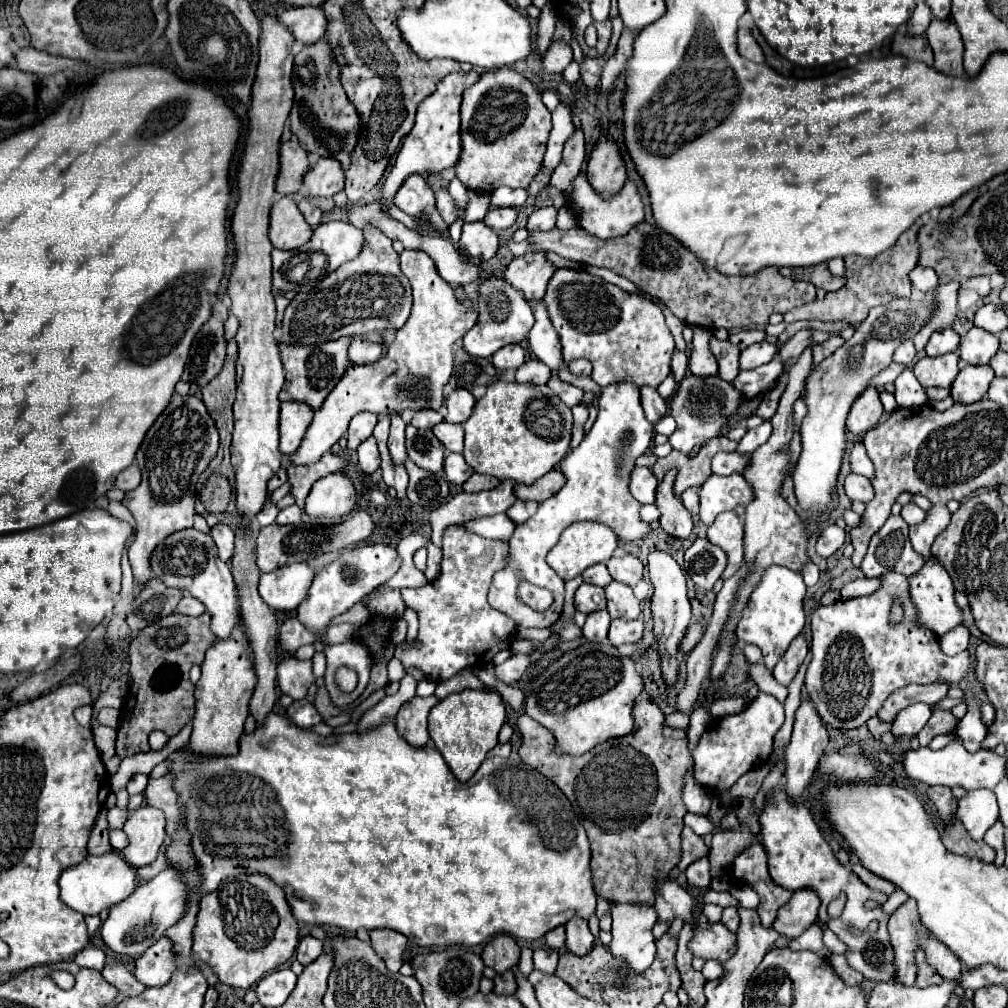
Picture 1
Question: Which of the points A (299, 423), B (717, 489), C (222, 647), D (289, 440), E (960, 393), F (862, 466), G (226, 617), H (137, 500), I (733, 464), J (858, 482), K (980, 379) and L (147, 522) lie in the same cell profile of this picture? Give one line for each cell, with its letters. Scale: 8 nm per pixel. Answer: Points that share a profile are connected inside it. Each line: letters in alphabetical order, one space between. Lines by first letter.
A D
B
C
E K
F
G
H L
I
J

